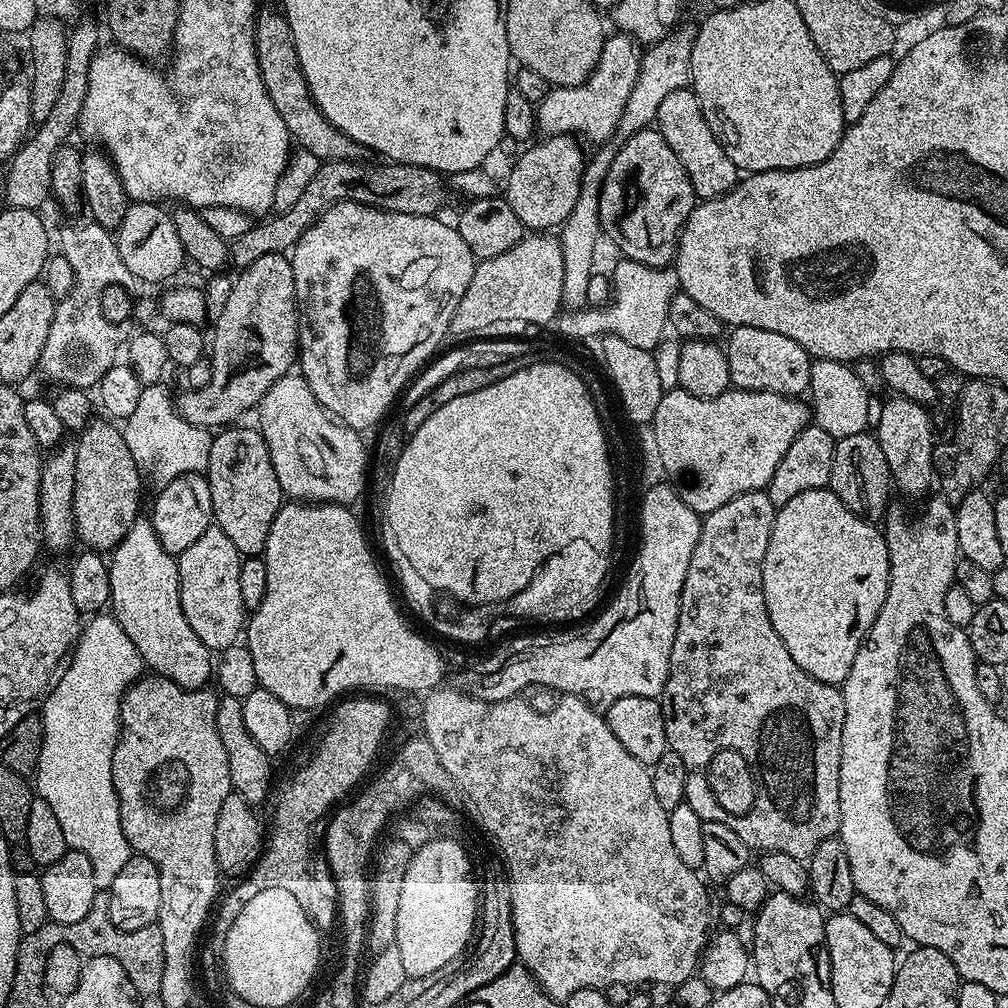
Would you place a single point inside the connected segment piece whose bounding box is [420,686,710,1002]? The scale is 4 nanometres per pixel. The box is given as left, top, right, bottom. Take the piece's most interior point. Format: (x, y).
(600, 897)

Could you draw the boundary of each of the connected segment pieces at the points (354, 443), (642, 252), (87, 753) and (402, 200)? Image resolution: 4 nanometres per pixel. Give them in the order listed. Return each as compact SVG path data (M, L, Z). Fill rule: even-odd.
M303 376L278 378L261 398L259 412L258 430L270 450L270 462L285 497L296 502L355 505L368 480L369 449L364 449L363 435L357 429L341 424L321 406Z
M649 126L616 148L614 162L600 186L600 226L605 233L616 232L621 257L648 267L667 269L673 263L680 231L697 203L697 194L690 186L682 162L678 162L678 154L666 146L666 138L655 127ZM624 187L633 196L633 208L624 220L616 221L616 195Z
M96 614L89 620L92 621L83 625L68 667L42 705L44 741L34 773L34 788L39 799L46 801L54 810L54 815L62 826L62 834L66 834L69 849L90 858L97 889L107 890L114 878L118 878L122 866L126 866L126 862L134 854L122 830L120 807L112 781L112 759L116 742L120 738L120 704L130 685L140 679L146 665L134 642L126 638L126 630L122 630L115 616Z
M359 160L323 161L318 174L314 174L314 178L306 185L306 191L299 195L298 202L295 202L288 212L272 214L253 223L246 230L246 234L231 241L231 267L242 270L250 266L250 262L258 262L262 254L287 253L296 245L300 235L320 217L320 213L333 208L343 200L349 200L355 204L371 204L372 207L380 208L384 212L398 214L436 216L443 210L444 203L448 200L448 188L444 185L445 177L441 173L435 172L433 168L423 168L413 164L368 163Z

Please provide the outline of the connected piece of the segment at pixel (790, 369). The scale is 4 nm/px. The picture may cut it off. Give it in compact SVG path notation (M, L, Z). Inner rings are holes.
M754 326L733 327L728 336L726 353L729 360L729 378L738 388L745 388L751 392L776 392L780 396L800 398L809 391L812 382L813 357L809 356L798 342L786 338L786 334L774 334L774 330L758 330Z

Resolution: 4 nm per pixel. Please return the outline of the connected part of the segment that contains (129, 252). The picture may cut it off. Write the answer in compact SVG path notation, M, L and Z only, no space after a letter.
M129 203L126 218L122 218L120 227L114 235L118 254L126 262L126 270L136 276L137 281L148 284L160 284L171 276L181 275L186 259L182 250L182 241L178 239L178 230L174 230L172 212L167 207L155 204Z

